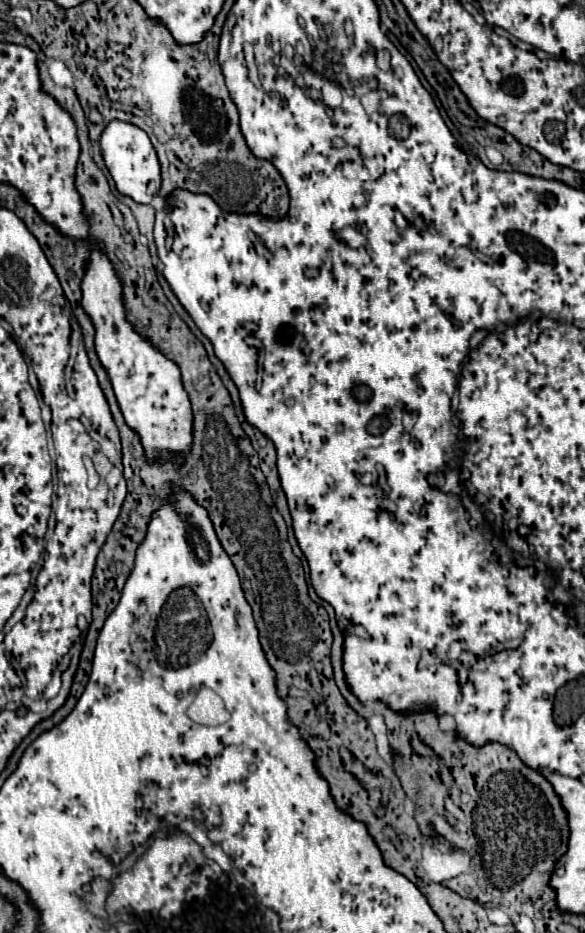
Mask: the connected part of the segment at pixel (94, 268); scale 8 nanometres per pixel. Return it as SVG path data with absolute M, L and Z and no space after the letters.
M101 252L93 256L93 264L89 264L89 272L85 272L81 290L81 304L85 304L85 312L93 316L97 354L101 364L107 368L125 422L141 436L147 456L155 456L157 452L175 452L179 454L177 460L181 460L185 448L189 448L193 414L177 364L165 360L161 352L133 332L131 324L125 324L125 308L121 308L121 284L117 284L117 276L113 276L113 264L109 264Z

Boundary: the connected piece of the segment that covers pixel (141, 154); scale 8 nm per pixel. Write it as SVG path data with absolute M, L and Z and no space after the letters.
M113 120L107 124L107 128L101 134L101 154L103 154L105 166L111 174L111 178L115 180L115 188L119 190L119 194L129 196L141 204L149 204L151 202L151 180L155 182L153 184L155 190L161 184L159 182L161 168L159 168L159 160L157 160L157 154L153 150L149 136L135 124Z

